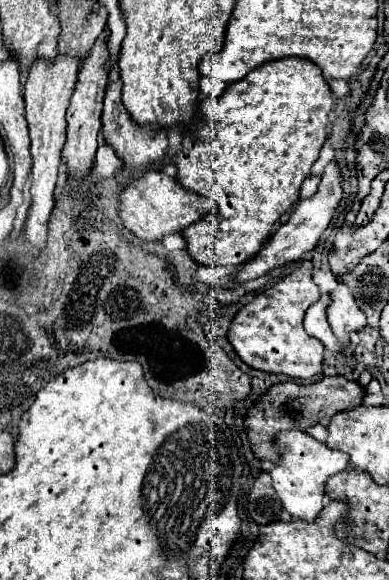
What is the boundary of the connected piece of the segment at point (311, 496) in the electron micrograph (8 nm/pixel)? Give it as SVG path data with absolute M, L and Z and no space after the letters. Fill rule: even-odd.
M304 431L280 433L278 449L282 453L282 461L270 471L274 491L278 493L284 509L292 513L294 519L316 521L316 517L326 505L326 481L328 477L348 469L348 455L338 449L330 449L326 443L316 441L312 435Z

